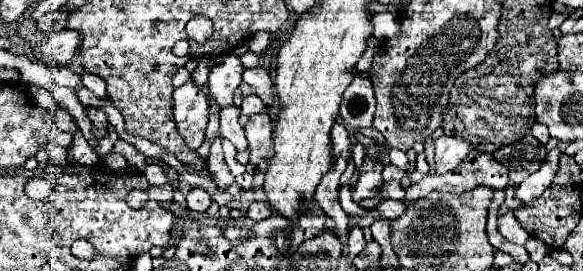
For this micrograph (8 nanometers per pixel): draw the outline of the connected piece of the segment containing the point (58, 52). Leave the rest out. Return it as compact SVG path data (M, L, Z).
M63 29L63 31L51 33L43 39L41 53L43 53L43 59L47 65L69 65L71 59L75 57L79 45L81 45L79 31Z

